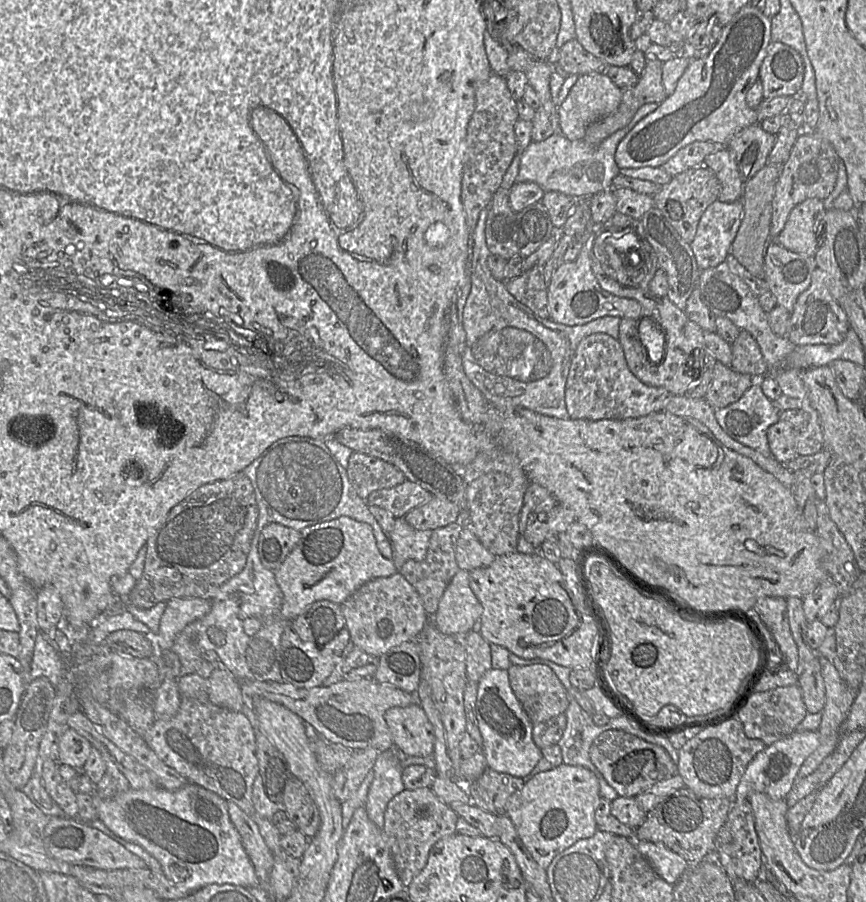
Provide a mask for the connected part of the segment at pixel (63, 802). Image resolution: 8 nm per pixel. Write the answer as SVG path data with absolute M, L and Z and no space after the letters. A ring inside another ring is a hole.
M46 761L42 767L42 782L51 796L64 812L64 817L76 819L78 815L77 794L59 774L58 761Z

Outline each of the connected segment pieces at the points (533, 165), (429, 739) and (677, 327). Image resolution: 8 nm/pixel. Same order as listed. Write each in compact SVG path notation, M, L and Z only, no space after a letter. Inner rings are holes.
M659 103L641 106L626 127L616 131L597 147L591 147L584 140L570 140L560 131L543 141L532 141L522 153L517 181L534 182L545 192L558 191L572 197L592 197L598 192L611 189L614 178L621 170L615 161L619 142L639 120L655 111L658 106Z
M414 702L406 707L392 707L385 713L385 721L392 735L394 747L406 756L430 757L434 749L434 730L423 710Z
M598 229L595 230L595 239L594 239L594 243L593 243L593 249L592 249L592 253L591 253L591 262L592 262L592 271L598 281L598 283L600 284L600 286L607 292L614 294L616 296L620 296L620 297L625 297L625 298L629 298L629 299L634 299L637 300L641 306L642 306L642 317L638 318L638 319L621 319L621 323L619 326L619 335L617 340L620 342L623 351L624 351L624 355L625 355L625 359L628 365L629 370L643 383L645 383L646 385L650 385L650 386L655 386L655 387L662 387L664 389L666 389L671 396L679 396L679 395L685 395L686 392L688 391L688 389L690 388L690 386L697 380L697 375L694 371L694 365L695 365L695 360L697 358L697 355L704 355L706 353L708 353L708 348L705 345L705 340L704 340L704 329L702 329L697 323L695 323L694 321L690 320L689 317L686 315L686 313L684 312L683 309L677 307L673 302L671 302L671 300L667 297L667 296L657 296L654 295L648 287L649 281L652 279L652 277L654 276L655 272L657 271L659 267L658 263L657 263L657 257L655 255L655 253L652 250L652 247L650 246L650 244L643 238L643 243L647 249L647 252L650 253L650 258L651 258L651 267L649 270L646 271L645 269L645 277L639 282L639 284L637 286L625 286L622 285L620 283L618 283L618 279L617 279L617 274L613 271L612 267L611 267L611 262L610 262L610 247L609 247L609 241L608 239L606 240L607 234L604 233L602 231L602 229ZM641 318L649 318L652 320L652 322L655 324L655 326L663 333L664 335L664 354L663 357L657 362L655 363L655 359L656 359L656 349L658 347L658 344L655 346L655 354L651 355L651 352L648 351L647 347L642 343L640 335L639 335L639 331L638 331L638 324L639 321L641 320Z

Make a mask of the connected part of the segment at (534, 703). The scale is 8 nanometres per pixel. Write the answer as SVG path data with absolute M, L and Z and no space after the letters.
M511 665L507 671L511 689L534 725L565 713L568 709L570 696L557 675L548 666Z

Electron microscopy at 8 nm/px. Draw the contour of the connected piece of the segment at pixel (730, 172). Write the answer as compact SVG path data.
M721 147L708 155L703 166L710 168L720 182L718 201L730 203L741 198L745 181L740 175L733 153Z

